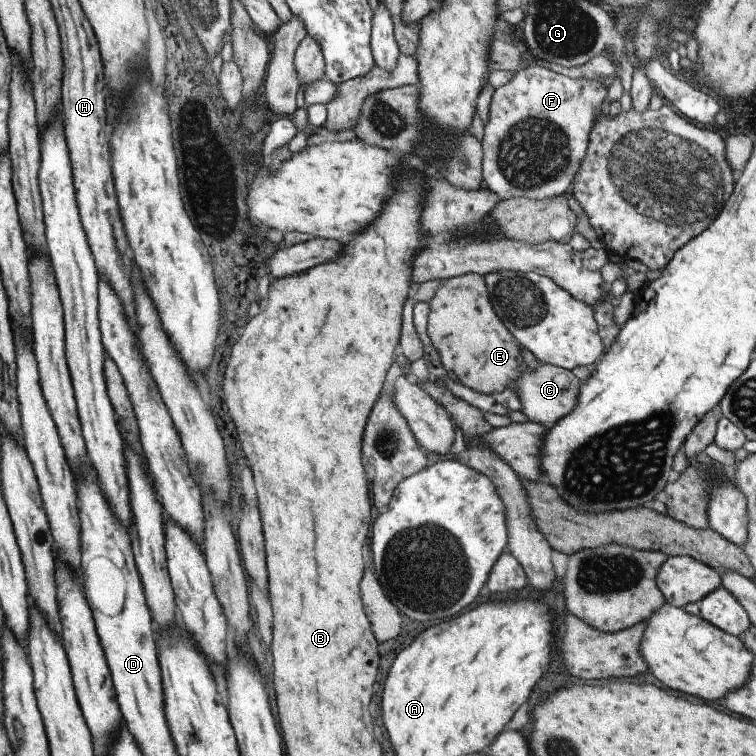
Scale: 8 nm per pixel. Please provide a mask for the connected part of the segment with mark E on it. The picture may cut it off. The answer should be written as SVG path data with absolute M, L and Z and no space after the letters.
M470 273L443 280L429 303L427 332L445 370L455 372L464 386L480 394L503 392L506 388L512 387L526 370L518 340L504 326L491 306L491 297L488 296L484 276Z

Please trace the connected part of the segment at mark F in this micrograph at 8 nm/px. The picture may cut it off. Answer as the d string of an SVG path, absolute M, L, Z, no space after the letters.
M532 65L524 70L516 71L513 78L507 83L493 90L490 108L488 108L488 120L484 123L484 135L481 141L483 148L482 176L484 187L490 188L501 199L522 198L542 200L560 195L568 194L573 183L576 172L580 170L580 165L586 151L592 126L598 116L602 116L606 110L607 88L598 80L586 80L586 78L568 78L555 70L550 70L542 65Z

